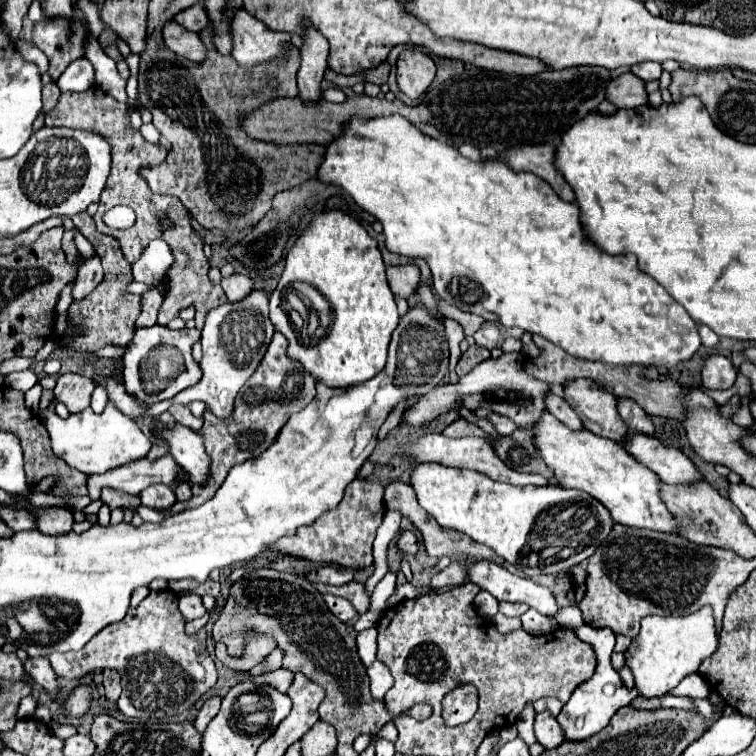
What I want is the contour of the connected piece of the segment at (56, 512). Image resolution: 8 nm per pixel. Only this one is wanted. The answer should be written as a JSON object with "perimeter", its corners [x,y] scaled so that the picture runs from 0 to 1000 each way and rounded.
{"perimeter":[[[53,672],[56,685],[50,688],[50,701],[58,706],[87,706],[95,701],[98,683],[87,672]]]}

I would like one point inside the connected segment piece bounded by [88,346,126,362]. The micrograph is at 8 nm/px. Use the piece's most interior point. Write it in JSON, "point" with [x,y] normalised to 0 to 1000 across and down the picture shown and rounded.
{"point":[143,464]}

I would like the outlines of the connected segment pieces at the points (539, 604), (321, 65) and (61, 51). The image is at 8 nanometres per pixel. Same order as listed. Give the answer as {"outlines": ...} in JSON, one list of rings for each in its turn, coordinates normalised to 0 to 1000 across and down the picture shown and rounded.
{"outlines":[[[[619,741],[606,743],[619,749],[622,767],[638,780],[646,780],[656,794],[693,796],[728,817],[735,815],[741,807],[730,780],[717,772],[709,772],[696,762],[677,759],[669,751],[651,743],[619,743]]],[[[413,34],[402,40],[399,82],[394,93],[394,130],[402,135],[421,135],[426,130],[426,106],[434,77],[434,56]]],[[[58,24],[45,32],[42,50],[45,58],[66,77],[63,98],[77,106],[77,101],[90,90],[93,82],[111,74],[111,32],[101,32],[85,24]]]]}

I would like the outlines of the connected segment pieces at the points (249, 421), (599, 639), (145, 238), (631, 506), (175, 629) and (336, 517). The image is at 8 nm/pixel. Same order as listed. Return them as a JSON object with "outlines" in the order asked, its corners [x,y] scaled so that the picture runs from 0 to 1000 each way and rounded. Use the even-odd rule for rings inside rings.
{"outlines":[[[[365,439],[344,484],[315,519],[304,553],[286,553],[280,548],[280,542],[272,537],[272,542],[267,548],[270,566],[265,574],[270,579],[272,598],[280,606],[278,632],[275,632],[272,643],[254,643],[254,659],[246,664],[233,664],[225,675],[225,680],[235,680],[241,675],[259,672],[259,669],[270,667],[272,661],[278,661],[286,653],[286,648],[291,646],[291,640],[299,635],[299,627],[304,624],[304,619],[310,614],[323,611],[325,606],[339,606],[341,601],[354,595],[365,585],[365,579],[368,579],[373,563],[381,558],[381,553],[389,545],[399,542],[418,524],[415,497],[407,495],[394,479],[384,476],[378,463],[381,463],[381,450],[370,439]]],[[[778,825],[767,828],[759,833],[759,839],[772,847],[772,849],[780,849],[788,860],[788,868],[791,868],[791,881],[788,881],[788,889],[786,894],[778,899],[778,902],[770,902],[757,923],[746,931],[743,942],[738,944],[738,955],[743,958],[746,963],[746,971],[751,979],[770,979],[770,976],[780,976],[783,971],[794,968],[796,963],[804,960],[807,950],[823,937],[823,934],[831,934],[841,921],[844,915],[841,913],[831,913],[825,905],[823,905],[823,897],[820,892],[810,884],[807,878],[807,865],[812,860],[812,852],[815,852],[815,839],[810,833],[802,833],[802,831],[783,831]]],[[[122,114],[111,122],[85,122],[79,124],[79,132],[74,138],[74,143],[69,143],[61,151],[61,167],[87,167],[87,169],[108,169],[108,172],[119,172],[119,175],[130,175],[138,183],[143,183],[146,193],[148,193],[148,228],[146,235],[140,241],[140,251],[135,254],[132,270],[130,270],[130,280],[124,286],[127,291],[127,304],[135,310],[143,310],[148,315],[153,315],[159,320],[159,331],[164,336],[164,341],[176,349],[185,341],[185,336],[190,333],[193,323],[204,315],[214,315],[228,336],[230,336],[230,349],[225,352],[222,362],[220,362],[220,376],[222,376],[222,386],[217,386],[217,399],[212,405],[209,413],[209,429],[222,429],[228,421],[235,418],[235,413],[241,407],[257,405],[259,407],[259,434],[265,437],[270,431],[270,421],[272,413],[286,405],[291,405],[300,399],[300,393],[290,376],[278,373],[275,368],[275,357],[278,357],[278,347],[270,339],[270,317],[267,312],[254,302],[251,296],[251,283],[243,275],[243,270],[238,267],[238,262],[233,259],[222,259],[222,257],[201,257],[196,249],[196,241],[185,233],[188,222],[201,222],[209,220],[222,198],[214,190],[198,190],[188,183],[188,177],[172,167],[172,156],[169,156],[169,140],[164,135],[151,132],[146,124],[135,122],[130,114]],[[153,270],[169,270],[177,275],[180,280],[180,296],[175,302],[167,304],[151,304],[143,302],[135,294],[138,280],[143,280],[148,272]]],[[[720,545],[706,566],[709,579],[706,587],[717,601],[717,608],[733,622],[733,630],[741,635],[746,646],[762,646],[778,651],[783,659],[796,664],[812,690],[836,696],[836,698],[854,698],[881,706],[897,706],[899,696],[881,672],[873,659],[873,632],[868,624],[839,608],[839,603],[807,585],[804,579],[791,579],[778,569],[759,571],[751,563],[743,563],[728,545]]],[[[222,778],[209,780],[209,783],[198,780],[198,786],[180,804],[169,804],[167,817],[140,828],[140,833],[132,833],[108,860],[87,862],[87,865],[71,862],[63,868],[63,873],[79,897],[106,897],[106,894],[124,889],[127,884],[153,886],[161,897],[161,918],[153,931],[164,947],[183,950],[183,952],[201,952],[201,955],[220,950],[220,947],[222,950],[235,947],[235,944],[257,937],[259,929],[288,899],[288,886],[272,860],[272,831],[265,831],[259,839],[246,839],[243,825],[246,825],[246,820],[235,807],[235,788],[230,783],[225,783]]],[[[466,635],[458,643],[455,659],[450,667],[434,677],[429,677],[415,693],[397,698],[389,709],[376,709],[373,714],[362,717],[357,728],[392,735],[418,746],[442,746],[450,751],[481,751],[492,746],[492,720],[497,712],[497,701],[505,693],[508,683],[508,661],[505,661],[508,643],[492,635]]]]}

